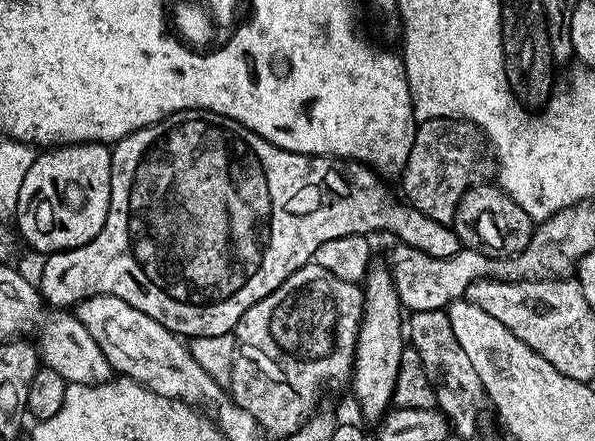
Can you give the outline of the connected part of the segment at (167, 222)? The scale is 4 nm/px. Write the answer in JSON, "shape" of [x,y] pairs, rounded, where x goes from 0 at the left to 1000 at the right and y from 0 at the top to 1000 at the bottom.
{"shape":[[[309,247],[284,265],[274,265],[266,279],[247,283],[244,293],[212,306],[203,320],[187,331],[188,395],[185,397],[185,469],[178,488],[178,506],[151,551],[129,565],[82,574],[72,585],[74,612],[64,635],[64,662],[82,694],[113,703],[128,696],[146,673],[170,673],[173,664],[218,687],[218,696],[232,696],[239,714],[252,714],[272,741],[309,769],[326,764],[358,764],[375,755],[390,755],[403,719],[427,687],[434,687],[454,660],[466,655],[474,639],[487,633],[494,615],[519,599],[529,585],[534,560],[553,542],[575,542],[575,533],[627,533],[637,519],[661,528],[667,549],[692,556],[724,583],[755,583],[773,571],[776,558],[765,519],[758,510],[736,506],[736,497],[723,497],[709,488],[709,478],[677,454],[664,456],[652,440],[652,429],[630,383],[607,374],[602,365],[580,365],[576,356],[541,356],[523,347],[489,347],[447,315],[440,315],[425,293],[413,290],[385,265],[365,256],[350,256],[345,247]]]}

